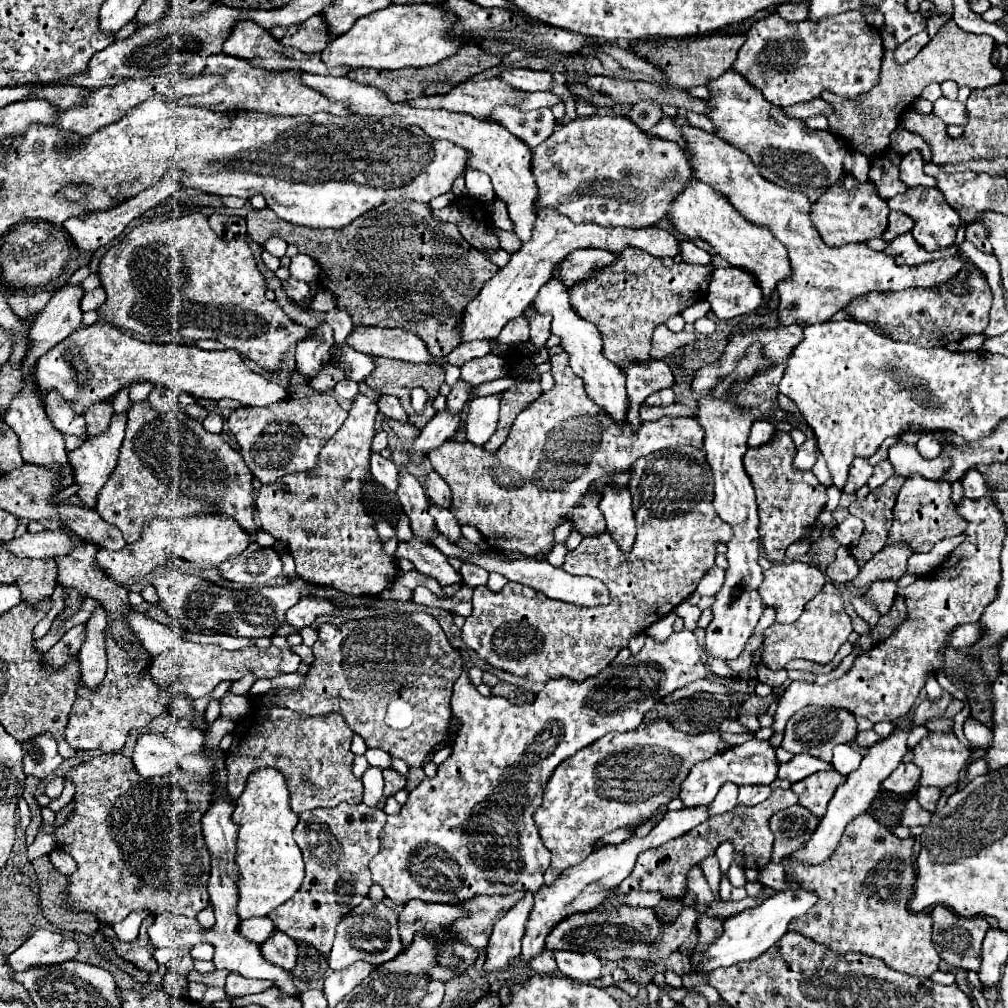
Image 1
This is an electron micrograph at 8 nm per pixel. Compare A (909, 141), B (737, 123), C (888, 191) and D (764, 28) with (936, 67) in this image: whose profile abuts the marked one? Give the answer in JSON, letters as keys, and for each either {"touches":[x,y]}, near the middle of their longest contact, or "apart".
{"A":{"touches":[890,136]},"B":{"touches":[839,138]},"C":{"touches":[877,160]},"D":{"touches":[873,87]}}

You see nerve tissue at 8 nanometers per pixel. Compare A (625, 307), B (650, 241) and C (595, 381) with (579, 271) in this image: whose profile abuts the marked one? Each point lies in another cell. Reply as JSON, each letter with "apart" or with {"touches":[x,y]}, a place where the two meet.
{"A":{"touches":[594,272]},"B":{"touches":[584,248]},"C":{"touches":[561,281]}}

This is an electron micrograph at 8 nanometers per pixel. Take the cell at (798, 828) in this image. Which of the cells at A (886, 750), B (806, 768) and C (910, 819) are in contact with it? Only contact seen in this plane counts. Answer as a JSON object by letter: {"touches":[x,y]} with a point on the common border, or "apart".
{"A":{"touches":[805,843]},"B":"apart","C":"apart"}

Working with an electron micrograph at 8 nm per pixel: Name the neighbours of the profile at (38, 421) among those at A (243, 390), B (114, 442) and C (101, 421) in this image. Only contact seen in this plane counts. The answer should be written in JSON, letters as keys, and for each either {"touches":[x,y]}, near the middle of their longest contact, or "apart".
{"A":{"touches":[36,387]},"B":{"touches":[71,467]},"C":"apart"}

